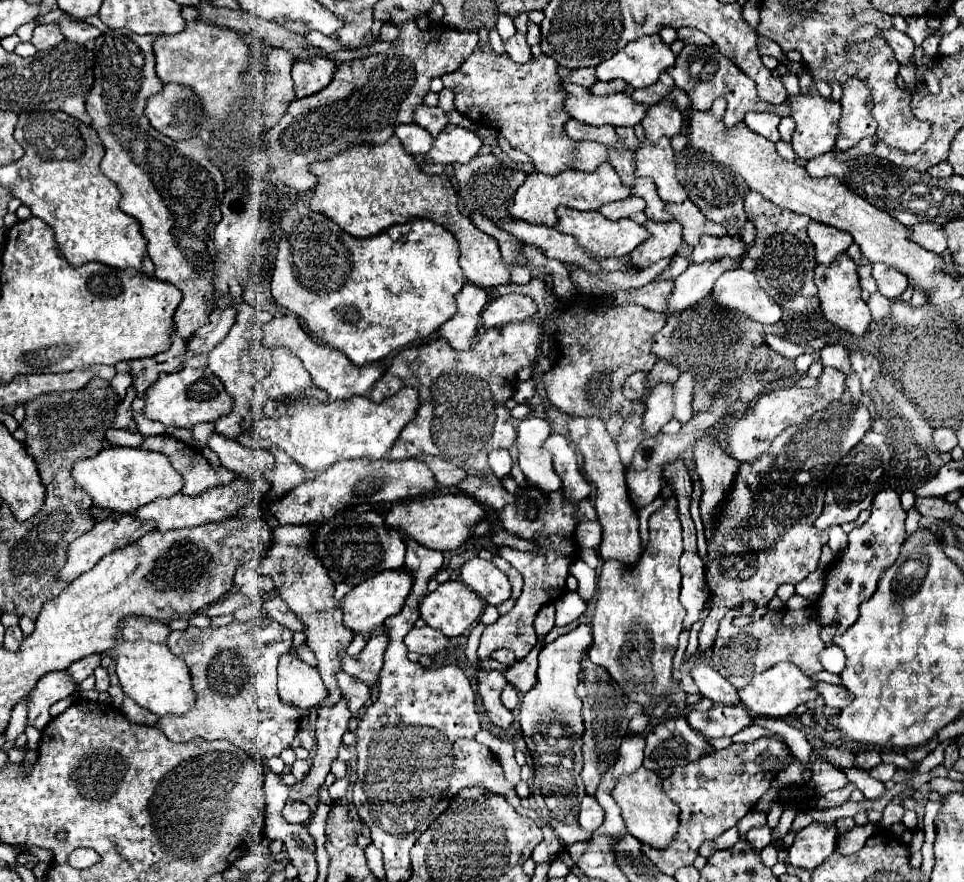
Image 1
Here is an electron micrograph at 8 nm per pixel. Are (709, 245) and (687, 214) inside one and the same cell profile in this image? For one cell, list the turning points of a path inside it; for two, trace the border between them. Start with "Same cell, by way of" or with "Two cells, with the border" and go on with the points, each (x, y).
Two cells, with the border (694, 247), (698, 245), (699, 240), (701, 240), (701, 236), (711, 235), (714, 237), (723, 237), (727, 234)

